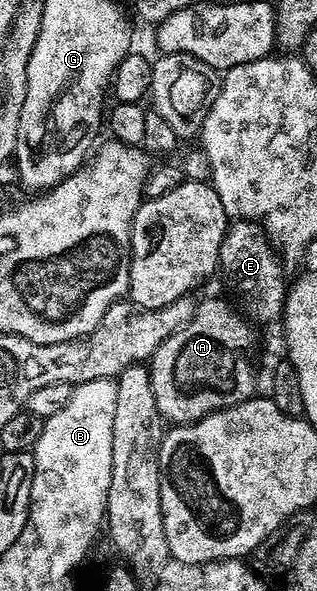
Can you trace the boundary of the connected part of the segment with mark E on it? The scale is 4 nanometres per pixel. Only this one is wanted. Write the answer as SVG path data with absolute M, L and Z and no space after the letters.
M238 220L229 225L221 241L218 267L236 294L237 305L245 317L274 323L281 319L288 289L284 280L285 269L265 231L257 223Z

